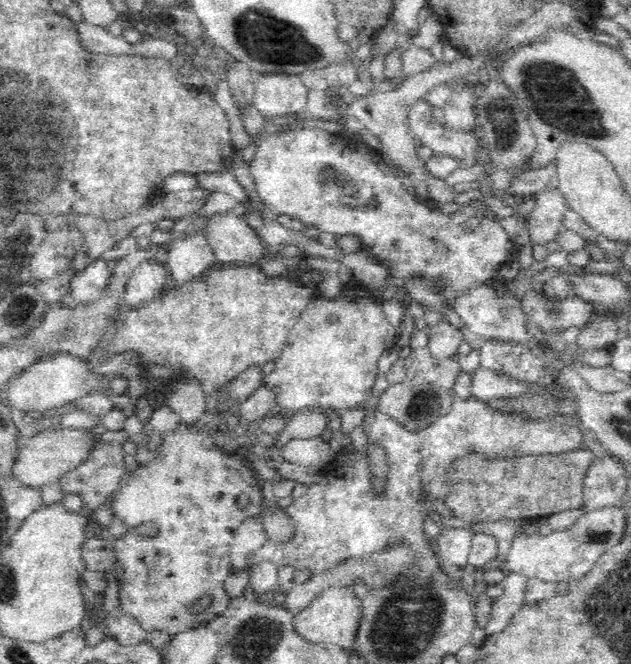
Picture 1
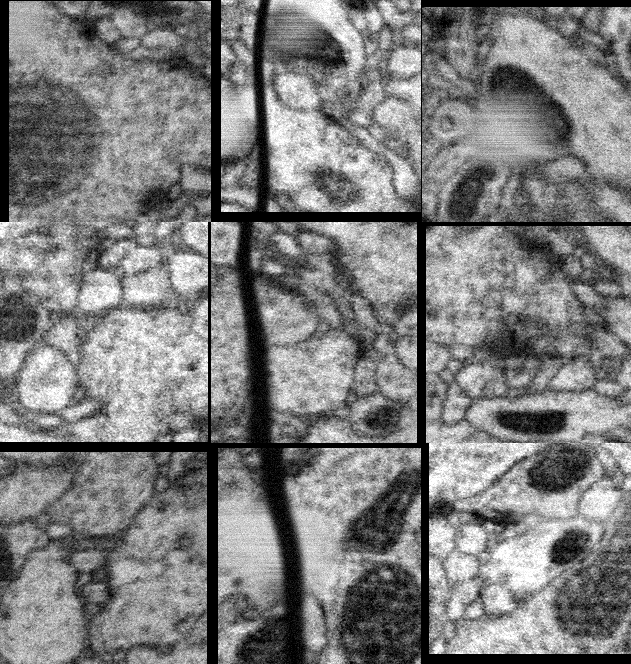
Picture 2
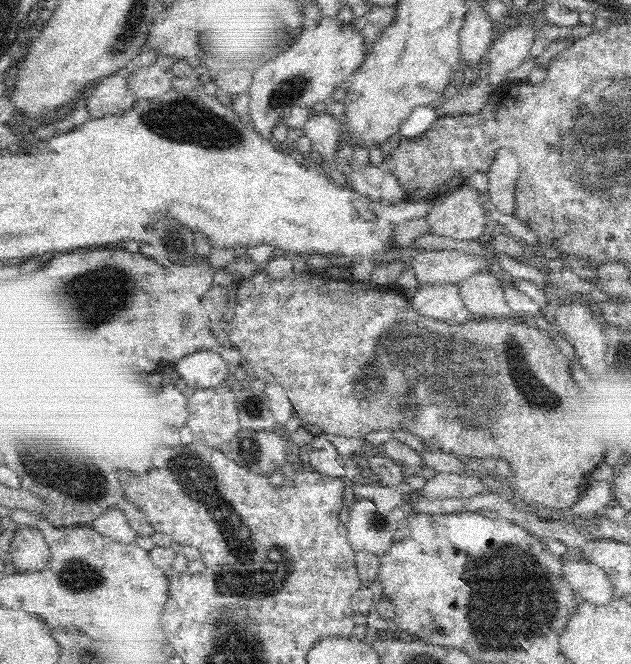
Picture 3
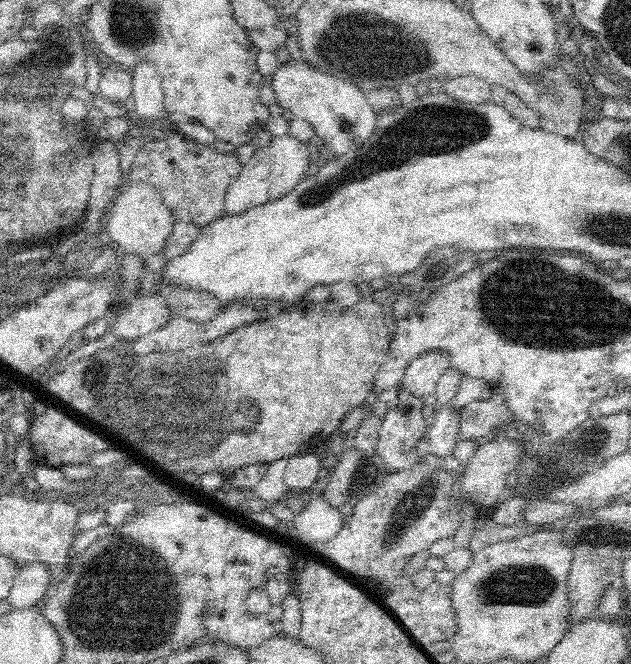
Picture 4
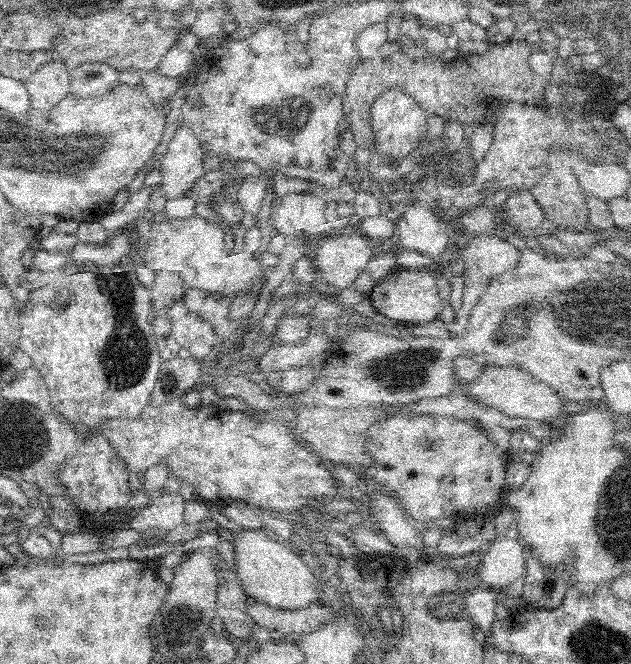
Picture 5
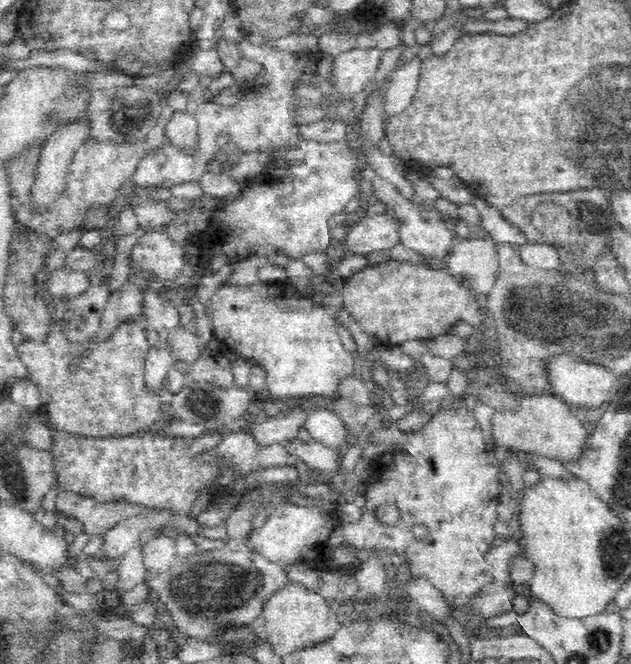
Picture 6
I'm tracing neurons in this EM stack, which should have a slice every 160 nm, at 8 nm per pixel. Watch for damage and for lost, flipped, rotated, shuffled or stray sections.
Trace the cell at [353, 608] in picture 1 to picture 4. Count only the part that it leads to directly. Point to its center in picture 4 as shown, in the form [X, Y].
[284, 658]

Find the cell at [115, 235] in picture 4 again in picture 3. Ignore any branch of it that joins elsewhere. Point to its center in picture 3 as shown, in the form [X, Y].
[459, 215]

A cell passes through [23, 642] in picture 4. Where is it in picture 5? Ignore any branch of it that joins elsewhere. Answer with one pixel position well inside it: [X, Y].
[579, 491]

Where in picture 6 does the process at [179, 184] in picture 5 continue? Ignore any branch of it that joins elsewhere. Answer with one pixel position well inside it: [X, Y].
[182, 131]

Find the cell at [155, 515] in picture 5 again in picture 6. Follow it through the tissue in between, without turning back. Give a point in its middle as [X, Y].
[159, 554]

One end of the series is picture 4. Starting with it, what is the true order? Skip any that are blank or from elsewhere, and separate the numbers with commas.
4, 3, 2, 1, 6, 5

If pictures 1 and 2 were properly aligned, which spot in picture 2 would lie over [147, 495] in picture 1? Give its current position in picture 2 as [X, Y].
[166, 504]

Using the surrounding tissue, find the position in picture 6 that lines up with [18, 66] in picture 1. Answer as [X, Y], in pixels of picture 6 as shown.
[607, 55]

